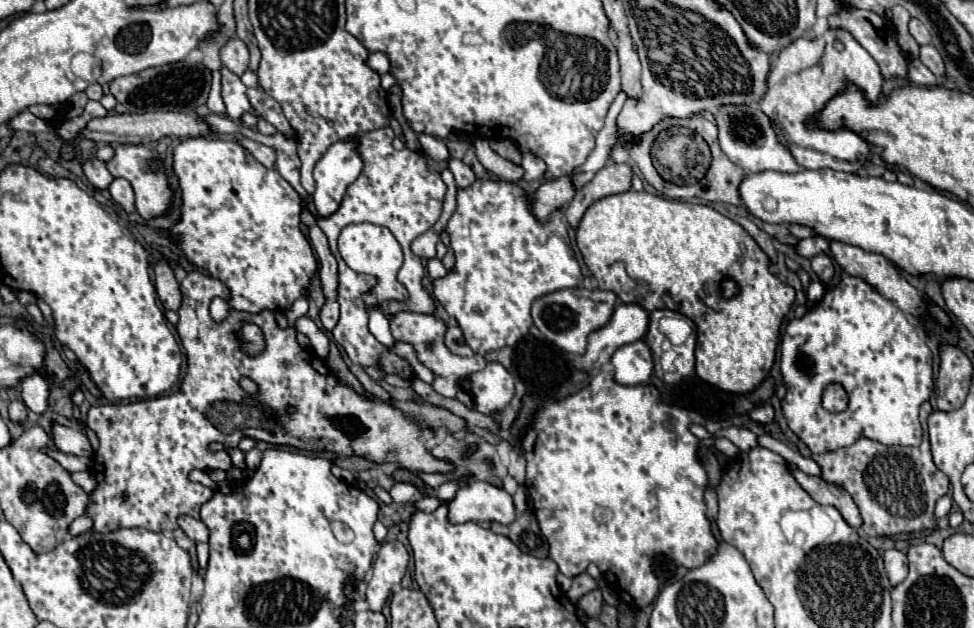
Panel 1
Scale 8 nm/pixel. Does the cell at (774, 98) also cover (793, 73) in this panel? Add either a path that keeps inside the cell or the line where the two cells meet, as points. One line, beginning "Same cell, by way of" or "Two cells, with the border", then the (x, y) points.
Same cell, by way of (786, 89)

